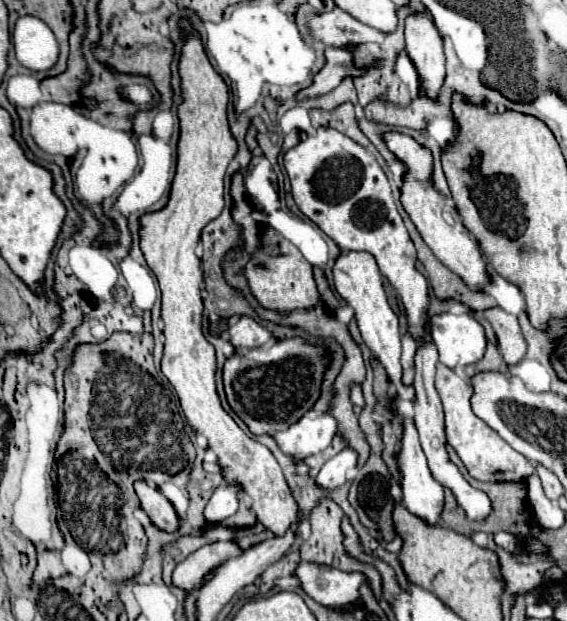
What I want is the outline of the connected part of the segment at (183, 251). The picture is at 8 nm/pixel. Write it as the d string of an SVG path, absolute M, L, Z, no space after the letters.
M189 18L179 20L179 30L183 36L183 48L179 54L179 76L181 76L181 98L183 102L177 108L179 116L179 142L177 142L177 170L169 192L169 202L157 210L143 214L139 218L139 236L141 236L141 252L149 264L149 268L155 272L159 288L161 288L161 320L163 320L163 334L165 334L165 354L161 360L161 372L167 376L171 386L175 388L183 414L195 434L203 434L207 438L209 448L217 454L217 464L221 466L221 476L227 484L239 486L243 494L251 498L251 510L257 516L257 520L271 530L275 536L283 536L289 524L299 520L299 508L295 498L289 492L289 486L285 482L285 476L281 472L281 466L273 458L267 446L259 444L251 436L247 436L235 420L221 408L217 390L215 390L215 348L205 340L201 332L201 284L203 284L203 270L201 270L201 258L195 254L195 248L199 244L201 230L207 222L217 218L223 210L223 176L227 170L227 164L237 152L237 142L229 130L227 120L227 100L229 100L229 88L221 74L215 70L215 66L209 62L209 56L205 52L205 46L201 42L201 36L195 32Z

